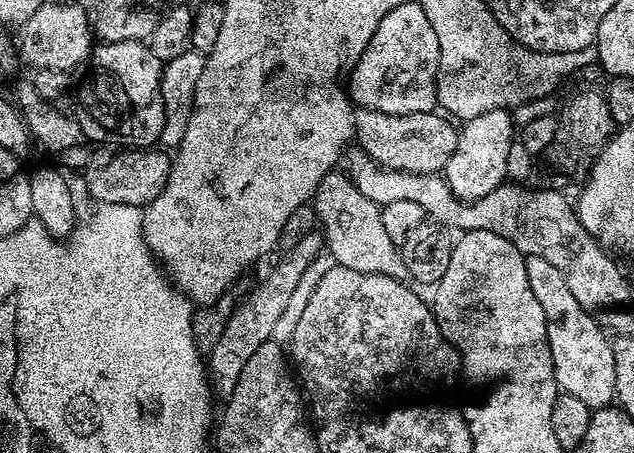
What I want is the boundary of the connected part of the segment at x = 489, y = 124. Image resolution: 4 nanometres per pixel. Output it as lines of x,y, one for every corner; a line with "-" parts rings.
509,109
489,110
475,118
465,119
458,130
456,148
444,171
446,183
457,198
483,198
507,181
508,148
516,145
516,127

